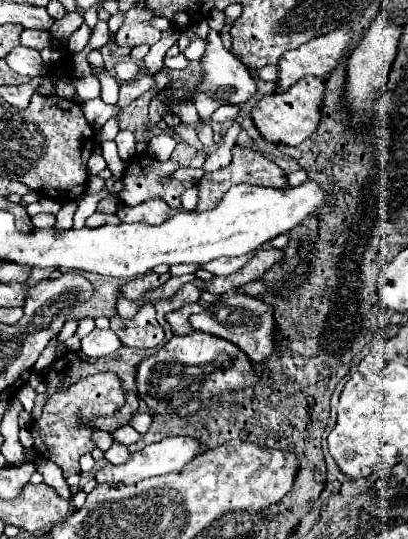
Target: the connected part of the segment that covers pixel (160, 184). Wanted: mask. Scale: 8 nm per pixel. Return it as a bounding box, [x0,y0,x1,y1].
[119,154,185,208]

